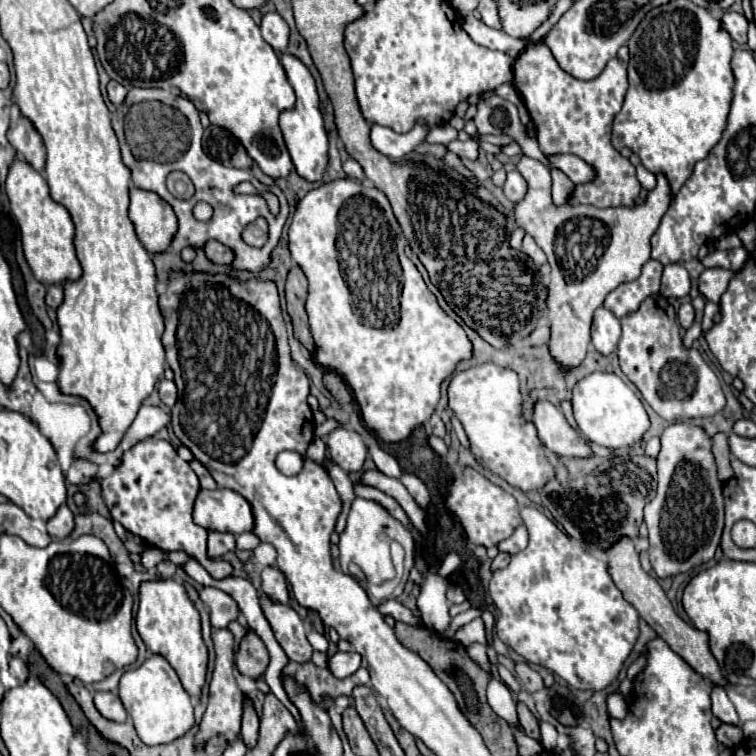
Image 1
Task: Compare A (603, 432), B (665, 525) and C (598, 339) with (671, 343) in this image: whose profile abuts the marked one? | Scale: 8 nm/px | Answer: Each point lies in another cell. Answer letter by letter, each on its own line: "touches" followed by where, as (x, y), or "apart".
A: touches (640, 396)
B: touches (681, 422)
C: touches (620, 335)

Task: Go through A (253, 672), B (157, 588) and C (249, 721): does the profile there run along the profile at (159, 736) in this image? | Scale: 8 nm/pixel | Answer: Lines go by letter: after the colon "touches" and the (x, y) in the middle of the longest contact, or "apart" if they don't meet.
A: apart
B: touches (176, 675)
C: apart

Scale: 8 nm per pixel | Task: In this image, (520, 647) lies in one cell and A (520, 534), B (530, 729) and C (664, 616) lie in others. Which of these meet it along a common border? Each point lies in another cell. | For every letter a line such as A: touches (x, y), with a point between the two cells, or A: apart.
A: touches (527, 538)
B: apart
C: touches (619, 589)

